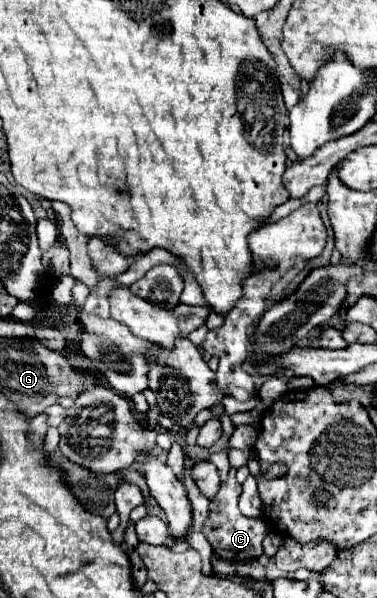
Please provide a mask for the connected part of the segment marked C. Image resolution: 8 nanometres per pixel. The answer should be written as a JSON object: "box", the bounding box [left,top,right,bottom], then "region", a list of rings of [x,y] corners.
{"box":[202,468,266,562],"region":[[[230,468],[228,478],[220,484],[220,490],[216,496],[210,500],[208,506],[208,520],[202,528],[206,540],[212,546],[212,552],[218,558],[230,560],[230,562],[246,562],[262,556],[262,540],[266,536],[266,522],[262,518],[246,518],[238,510],[238,496],[242,492],[242,486],[236,482],[236,470]]]}

